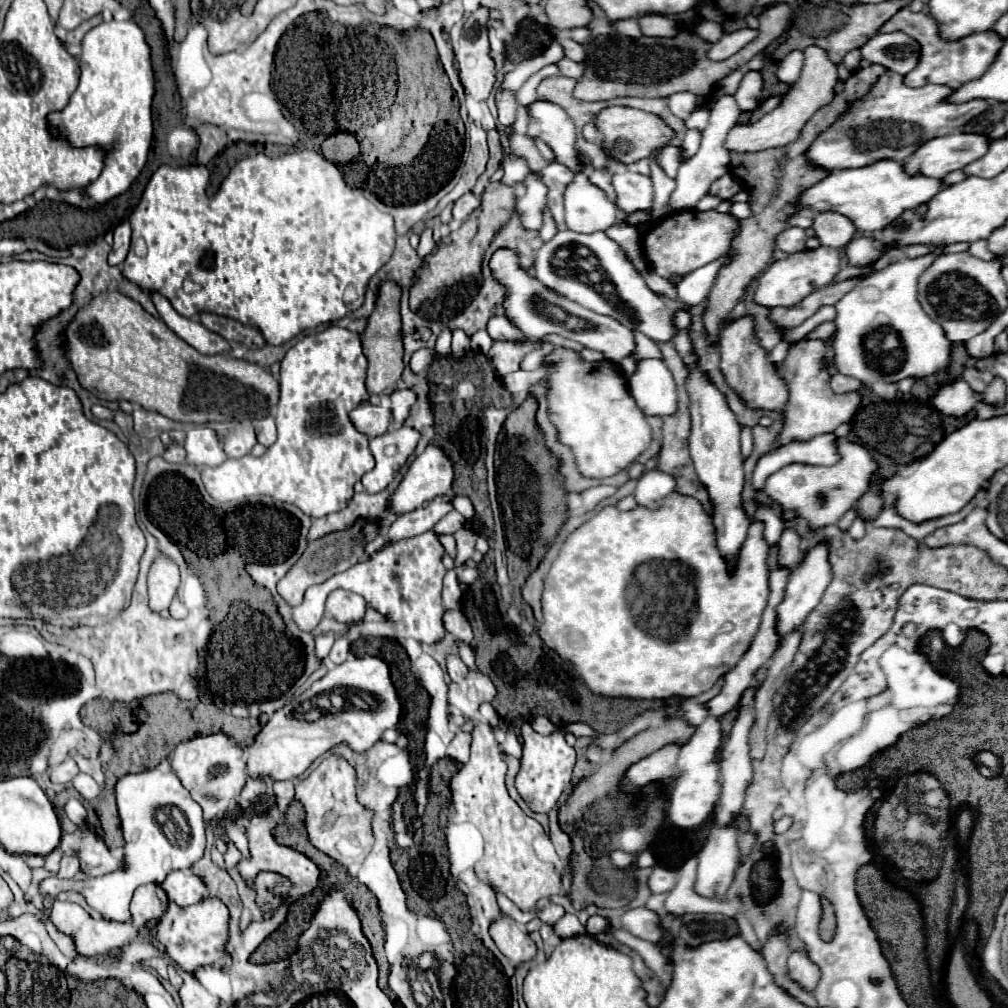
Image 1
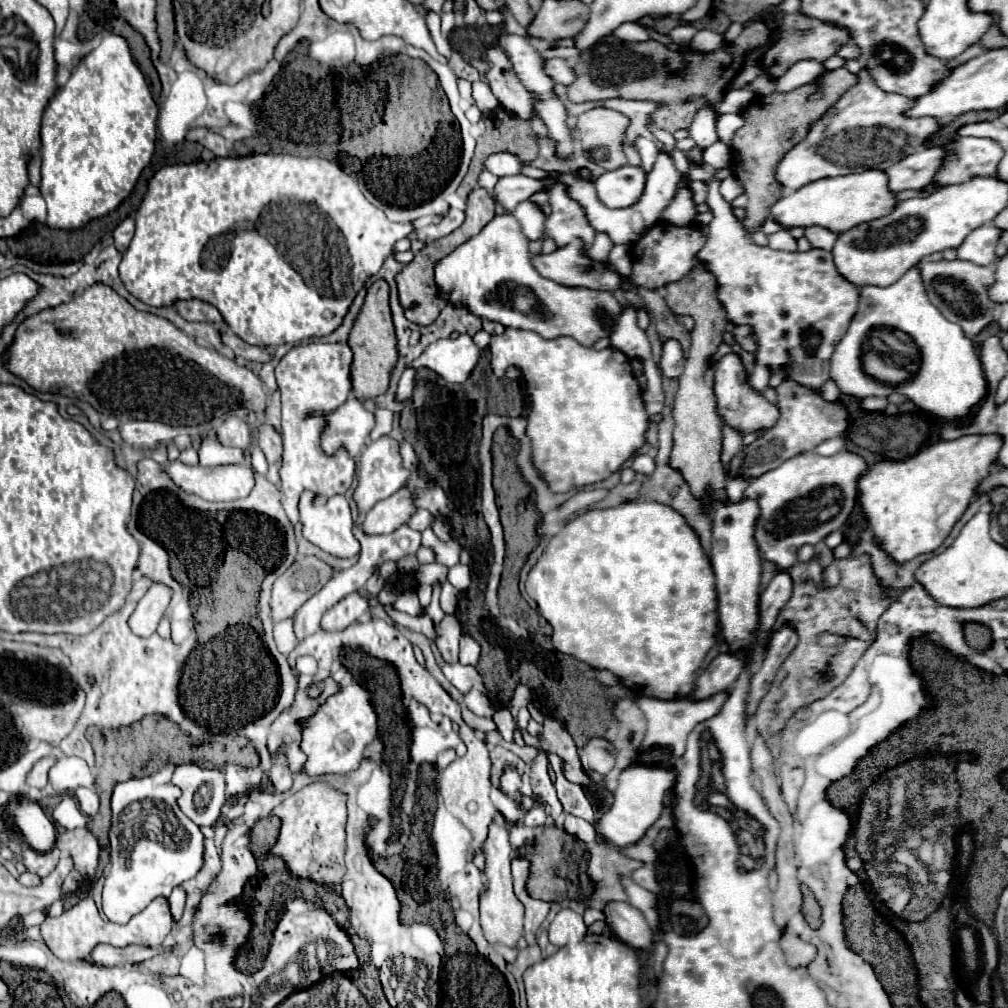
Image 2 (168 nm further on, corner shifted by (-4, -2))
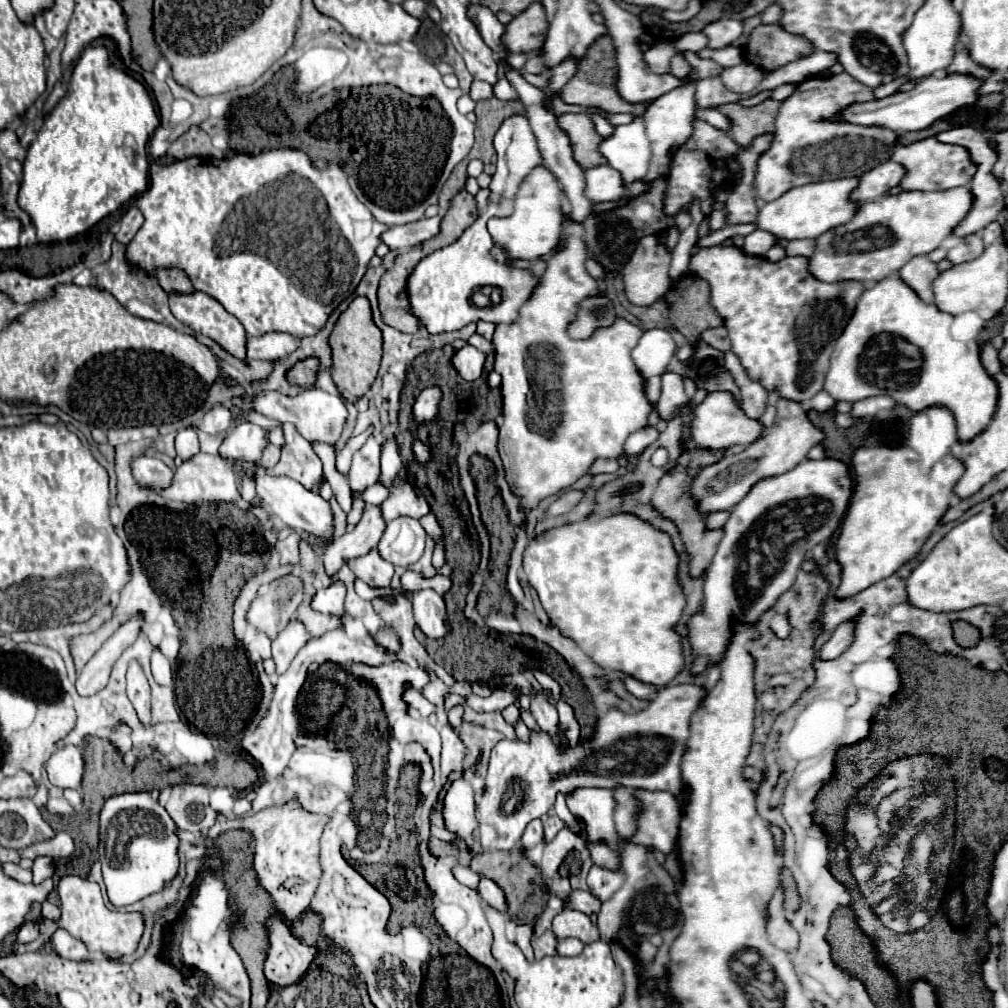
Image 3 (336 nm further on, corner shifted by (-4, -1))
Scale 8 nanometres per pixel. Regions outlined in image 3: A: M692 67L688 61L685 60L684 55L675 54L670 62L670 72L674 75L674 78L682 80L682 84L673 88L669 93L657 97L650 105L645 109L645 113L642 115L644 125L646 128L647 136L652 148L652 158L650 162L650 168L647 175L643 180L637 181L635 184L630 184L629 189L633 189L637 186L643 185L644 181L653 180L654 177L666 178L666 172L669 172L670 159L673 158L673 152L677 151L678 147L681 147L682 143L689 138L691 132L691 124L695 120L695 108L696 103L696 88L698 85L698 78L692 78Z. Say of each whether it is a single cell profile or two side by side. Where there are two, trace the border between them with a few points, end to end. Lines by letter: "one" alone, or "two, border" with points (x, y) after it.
A: one

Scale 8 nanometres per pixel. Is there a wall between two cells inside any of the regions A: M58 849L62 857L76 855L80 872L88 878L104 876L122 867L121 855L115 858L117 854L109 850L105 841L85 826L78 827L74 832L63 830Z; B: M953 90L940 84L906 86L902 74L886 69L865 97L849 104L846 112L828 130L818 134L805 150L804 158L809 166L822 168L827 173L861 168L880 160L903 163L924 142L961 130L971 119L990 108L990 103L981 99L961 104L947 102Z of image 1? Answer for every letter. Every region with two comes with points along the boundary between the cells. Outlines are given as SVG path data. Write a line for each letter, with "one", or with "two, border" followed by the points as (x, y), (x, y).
A: one
B: one

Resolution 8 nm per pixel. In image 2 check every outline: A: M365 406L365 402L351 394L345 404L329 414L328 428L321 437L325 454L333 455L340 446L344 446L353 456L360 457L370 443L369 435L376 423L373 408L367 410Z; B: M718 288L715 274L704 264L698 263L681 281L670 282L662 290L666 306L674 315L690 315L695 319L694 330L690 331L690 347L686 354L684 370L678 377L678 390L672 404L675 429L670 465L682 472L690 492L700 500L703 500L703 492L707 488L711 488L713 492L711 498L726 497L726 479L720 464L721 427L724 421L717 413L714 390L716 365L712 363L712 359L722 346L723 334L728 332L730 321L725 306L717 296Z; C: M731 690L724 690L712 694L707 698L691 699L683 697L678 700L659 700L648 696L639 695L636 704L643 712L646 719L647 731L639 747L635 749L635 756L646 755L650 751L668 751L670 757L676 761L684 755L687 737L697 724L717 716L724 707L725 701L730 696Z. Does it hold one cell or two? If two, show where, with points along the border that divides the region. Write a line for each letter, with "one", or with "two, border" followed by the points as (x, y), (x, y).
A: one
B: one
C: one

